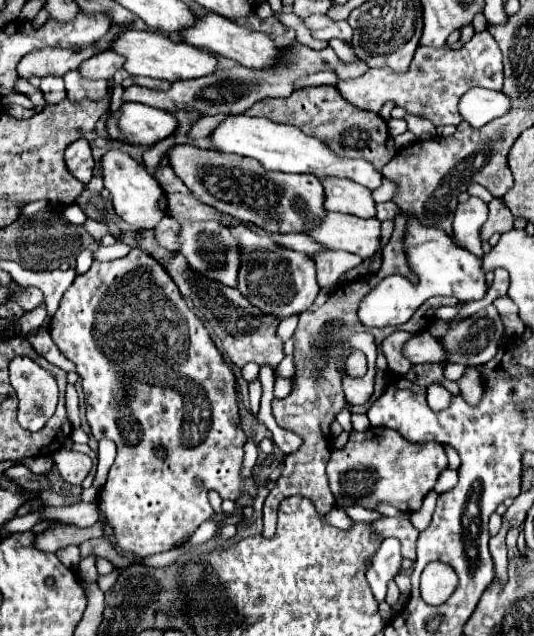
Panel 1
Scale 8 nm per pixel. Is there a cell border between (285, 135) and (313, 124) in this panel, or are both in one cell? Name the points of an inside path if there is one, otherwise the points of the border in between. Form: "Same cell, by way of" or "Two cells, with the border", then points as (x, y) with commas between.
Two cells, with the border (246, 113), (250, 117), (268, 118), (276, 123), (297, 127), (306, 135), (324, 140), (324, 143), (327, 143), (328, 147), (338, 155), (356, 159)

